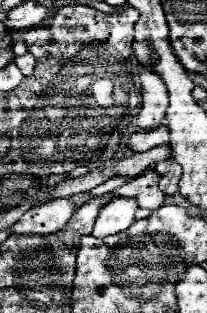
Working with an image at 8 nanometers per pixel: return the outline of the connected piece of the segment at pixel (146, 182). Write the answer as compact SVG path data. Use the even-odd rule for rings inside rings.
M147 172L143 176L135 178L133 182L117 188L115 196L137 198L141 208L157 210L159 206L163 206L163 198L165 198L165 194L159 190L159 180L161 180L161 176L157 172Z

